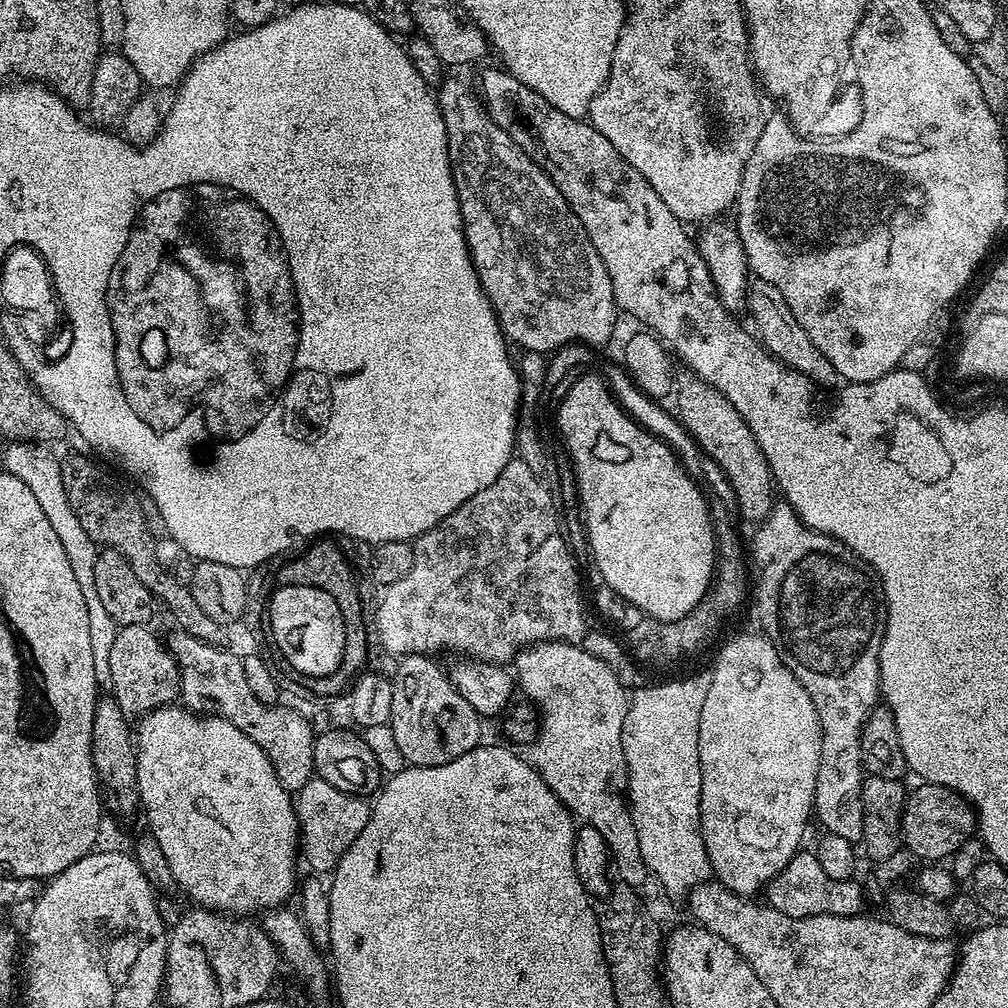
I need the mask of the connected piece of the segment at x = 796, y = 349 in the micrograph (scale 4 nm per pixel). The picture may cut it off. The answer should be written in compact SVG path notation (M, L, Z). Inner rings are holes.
M753 279L748 285L746 310L748 314L752 314L752 320L756 323L755 335L775 360L780 360L787 368L797 368L803 376L813 380L822 390L836 390L841 387L842 378L838 370L834 370L830 358L826 358L826 354L822 354L822 350L818 350L818 346L810 342L810 334L806 334L802 326L798 326L798 318L790 314L790 306L786 306L778 286L770 286L770 282L765 280Z

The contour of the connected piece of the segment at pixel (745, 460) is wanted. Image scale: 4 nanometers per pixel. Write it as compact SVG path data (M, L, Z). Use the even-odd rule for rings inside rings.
M687 370L677 371L674 376L674 401L678 419L693 440L700 445L701 453L708 456L724 471L732 492L736 495L735 511L744 520L759 522L770 514L774 503L772 471L758 446L750 426L734 410L731 402L714 386Z

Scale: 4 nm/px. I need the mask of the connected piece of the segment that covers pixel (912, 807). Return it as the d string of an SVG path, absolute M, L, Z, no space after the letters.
M927 782L917 783L917 788L907 793L904 802L904 814L901 818L902 840L916 856L921 856L924 862L944 862L952 857L962 846L962 842L973 839L978 828L978 817L976 809L969 804L968 799L961 796L959 792L950 790L946 786L929 784Z

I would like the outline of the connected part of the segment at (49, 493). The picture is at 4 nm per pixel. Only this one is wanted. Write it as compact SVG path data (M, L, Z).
M12 442L4 452L3 471L14 474L14 478L22 478L27 488L38 498L38 506L50 518L50 526L54 526L54 534L58 534L62 542L62 550L66 550L66 558L70 558L70 570L74 570L74 579L82 586L82 594L86 598L86 614L90 614L90 647L94 653L94 674L100 686L110 685L110 649L114 646L114 638L118 625L110 614L106 614L102 602L98 602L98 594L94 590L94 562L98 551L97 544L82 530L82 522L74 510L70 510L70 502L66 498L66 489L62 486L62 470L60 460L47 452L47 447L36 442Z

